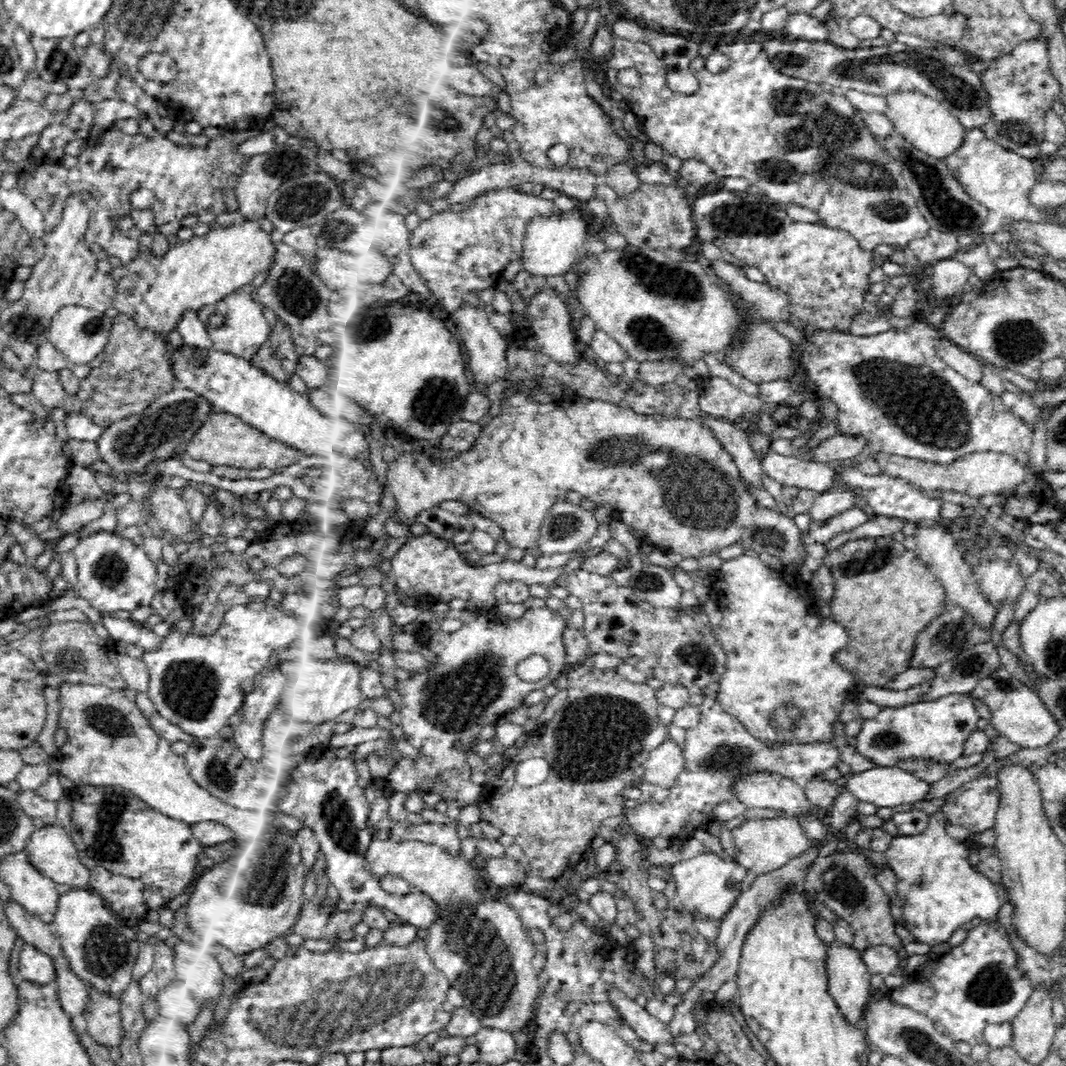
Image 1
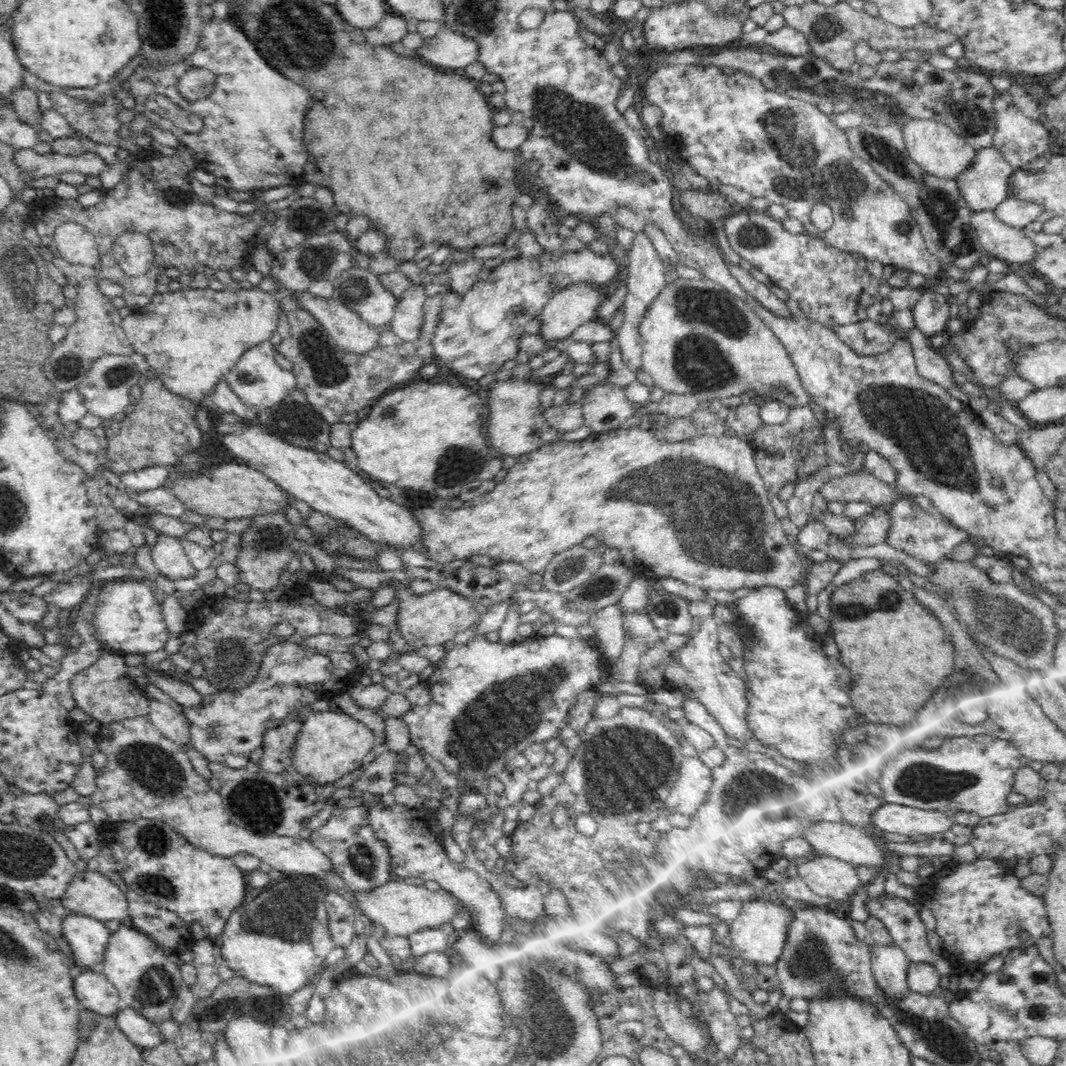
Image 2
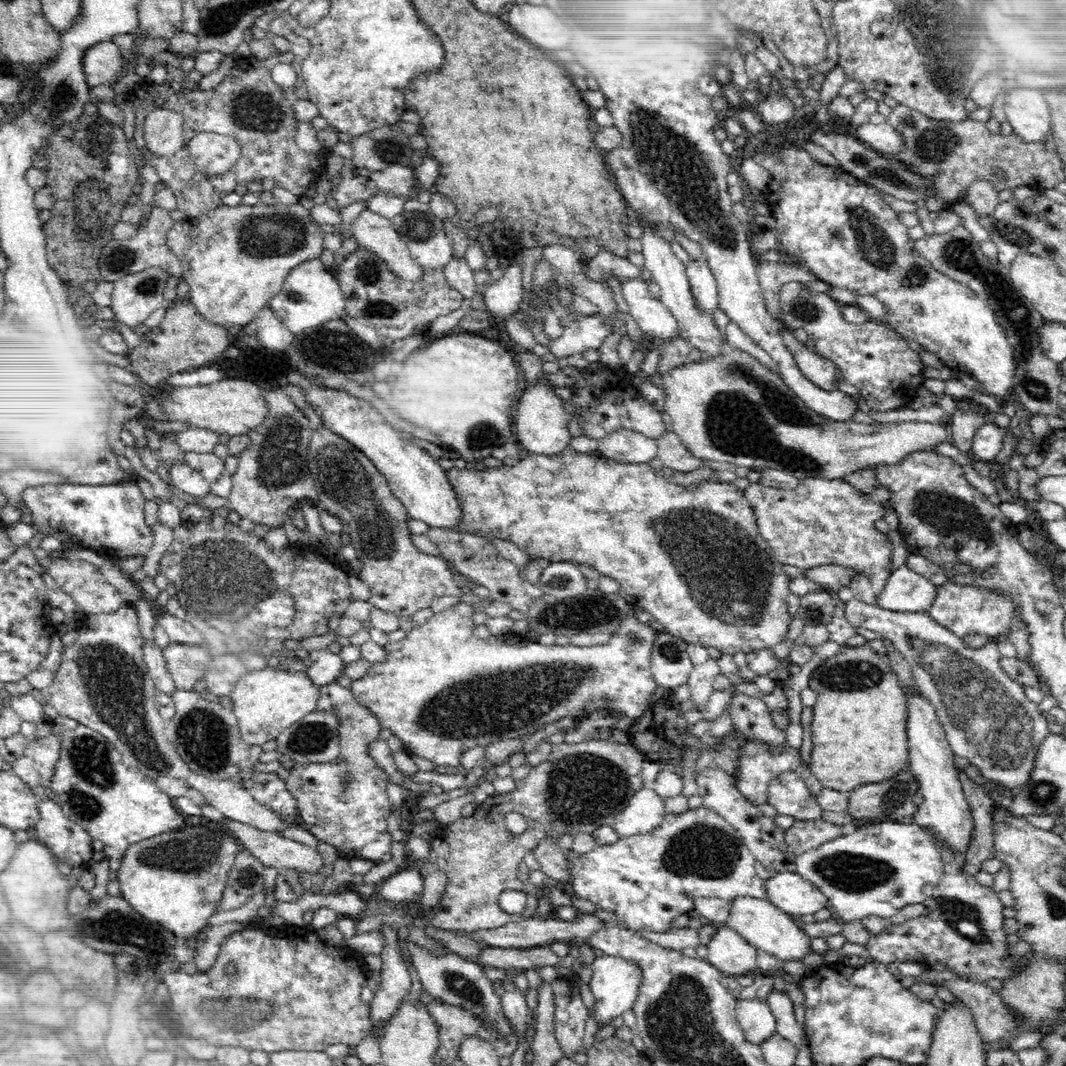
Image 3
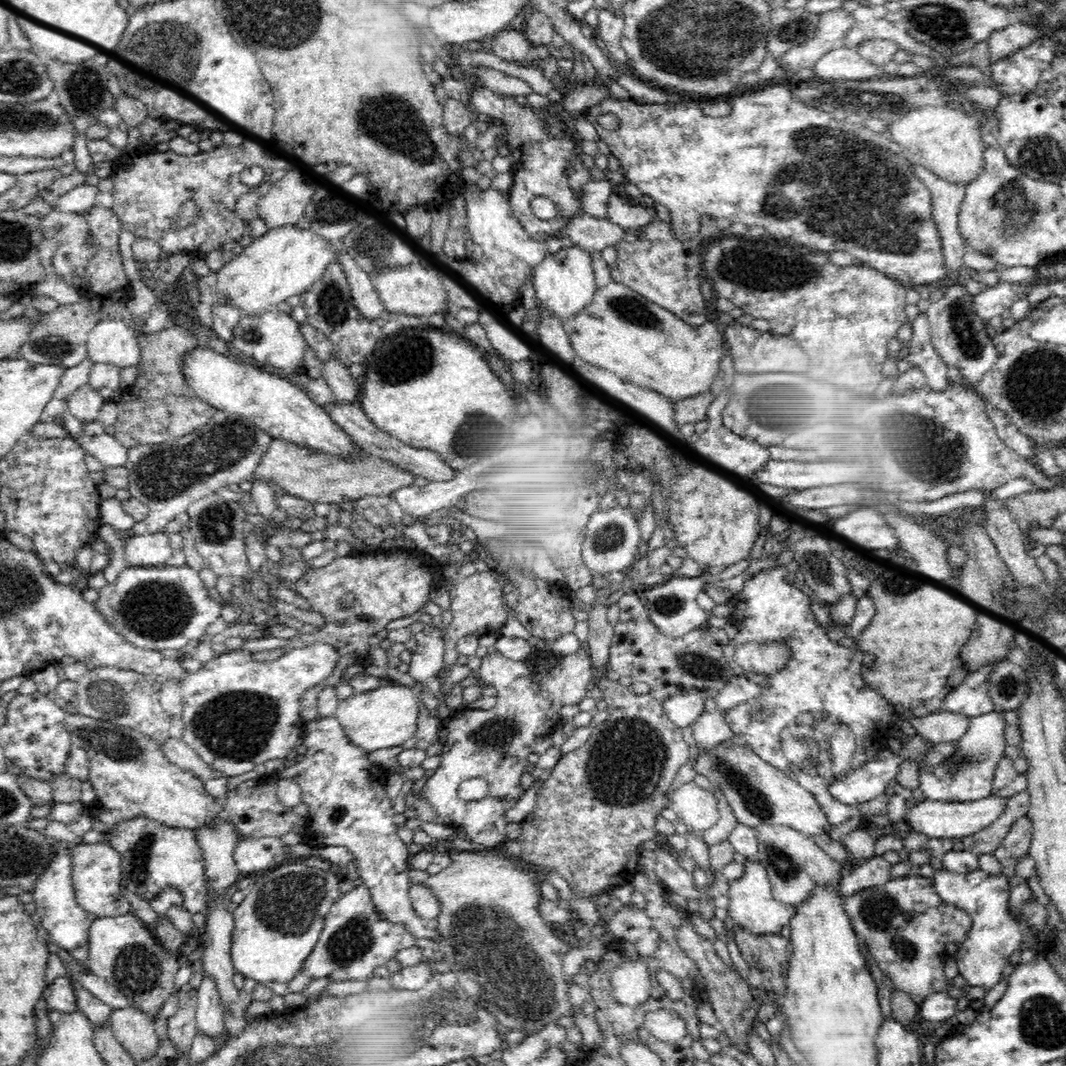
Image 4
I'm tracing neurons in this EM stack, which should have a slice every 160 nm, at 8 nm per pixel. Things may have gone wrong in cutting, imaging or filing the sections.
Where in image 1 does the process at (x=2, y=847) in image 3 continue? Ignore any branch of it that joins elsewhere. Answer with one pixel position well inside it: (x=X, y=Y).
(x=39, y=897)

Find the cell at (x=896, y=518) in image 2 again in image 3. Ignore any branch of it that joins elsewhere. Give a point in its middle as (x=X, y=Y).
(x=975, y=610)

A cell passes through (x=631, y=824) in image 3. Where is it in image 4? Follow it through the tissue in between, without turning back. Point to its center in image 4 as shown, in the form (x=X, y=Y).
(x=697, y=808)

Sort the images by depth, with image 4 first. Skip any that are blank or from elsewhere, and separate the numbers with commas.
4, 1, 2, 3

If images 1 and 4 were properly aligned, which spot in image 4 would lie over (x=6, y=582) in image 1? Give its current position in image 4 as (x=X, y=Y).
(x=41, y=627)

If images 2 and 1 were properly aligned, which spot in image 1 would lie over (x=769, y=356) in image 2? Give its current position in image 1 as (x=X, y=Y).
(x=747, y=336)

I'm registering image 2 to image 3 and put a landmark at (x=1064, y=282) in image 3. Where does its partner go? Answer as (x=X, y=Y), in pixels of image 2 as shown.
(x=963, y=147)

